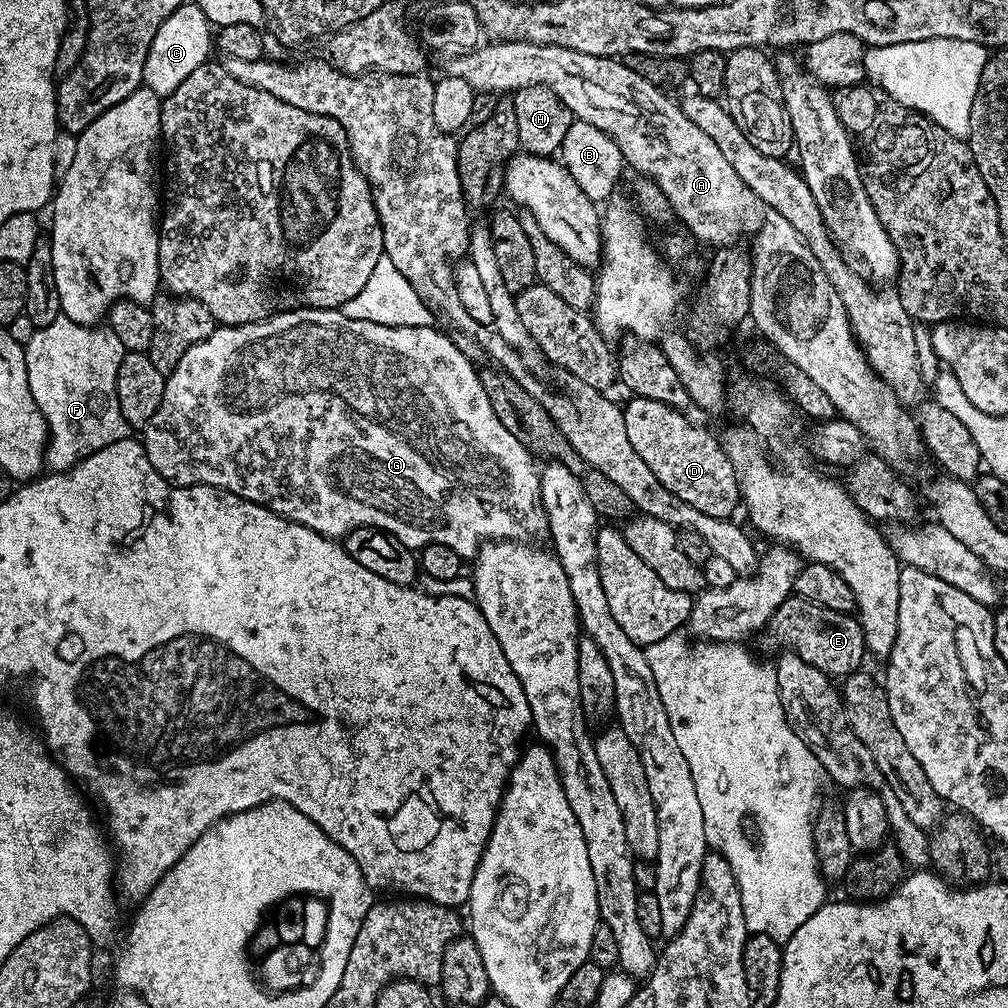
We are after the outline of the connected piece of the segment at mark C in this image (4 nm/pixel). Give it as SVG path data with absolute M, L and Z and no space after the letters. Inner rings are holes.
M180 3L178 10L174 10L174 14L170 14L170 18L162 22L162 26L158 26L158 34L154 34L154 42L150 42L150 50L146 54L143 87L149 88L161 98L170 95L174 90L178 90L178 86L182 86L182 82L186 82L186 78L190 78L190 74L194 74L194 70L209 63L211 56L208 55L211 52L214 52L213 25L208 23L206 14L202 14L196 3Z

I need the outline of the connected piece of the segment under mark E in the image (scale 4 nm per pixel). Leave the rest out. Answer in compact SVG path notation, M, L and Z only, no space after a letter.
M793 594L782 602L782 606L778 606L770 621L771 628L773 634L785 644L783 647L787 651L795 652L802 662L810 662L810 666L818 666L818 670L822 670L829 678L843 678L861 671L863 664L860 663L866 657L866 649L864 631L855 615L830 612Z

